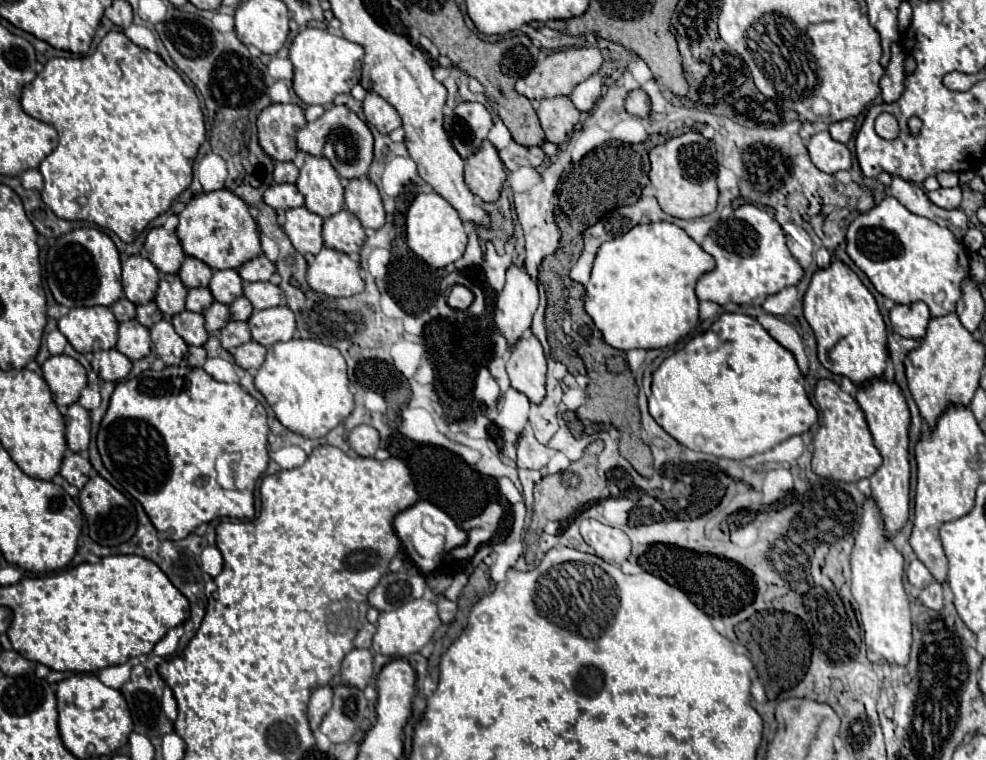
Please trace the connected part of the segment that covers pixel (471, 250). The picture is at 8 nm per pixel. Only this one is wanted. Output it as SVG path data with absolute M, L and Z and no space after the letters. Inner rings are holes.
M473 232L469 236L469 244L467 244L467 250L465 254L453 264L455 270L465 270L465 268L471 268L471 266L479 266L479 260L481 258L481 246L479 246L479 236Z

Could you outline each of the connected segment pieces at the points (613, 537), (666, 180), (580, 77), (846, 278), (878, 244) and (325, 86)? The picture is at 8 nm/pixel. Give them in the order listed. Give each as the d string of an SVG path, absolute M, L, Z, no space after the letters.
M593 518L581 520L581 536L605 562L621 564L631 554L629 536L619 528L601 524L599 520Z
M685 132L683 136L671 138L665 144L655 146L649 152L651 158L651 170L649 178L653 188L657 190L657 202L661 210L669 216L691 220L707 216L717 206L717 156L715 156L715 144L711 140L705 140L701 132Z
M569 48L569 50L553 52L543 62L539 62L525 78L517 80L515 90L519 94L525 94L529 100L569 96L577 84L581 84L583 80L587 80L589 76L593 76L599 70L601 62L603 62L603 58L597 48Z
M831 256L829 266L813 274L803 296L803 314L817 338L819 362L829 372L847 376L855 384L883 376L887 358L885 322L873 294L847 264L839 262L839 258Z
M887 196L871 212L857 216L847 230L847 254L851 260L867 274L871 284L879 294L891 298L895 304L913 304L925 302L931 310L931 316L945 316L955 312L957 300L963 296L963 280L969 274L969 250L951 234L951 230L931 222L929 218L911 214L899 200Z
M303 28L289 46L289 60L293 64L293 90L305 104L327 106L337 94L349 92L359 84L361 70L357 62L363 60L363 48L341 36L321 28Z

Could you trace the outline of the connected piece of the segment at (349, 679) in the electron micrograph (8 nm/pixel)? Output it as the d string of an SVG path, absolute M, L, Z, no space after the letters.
M353 648L349 654L345 654L343 666L341 666L343 684L365 688L369 684L371 674L373 674L373 652L371 650Z

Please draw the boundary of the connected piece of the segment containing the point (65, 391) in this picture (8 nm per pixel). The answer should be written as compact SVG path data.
M49 356L43 366L43 378L51 388L57 406L71 406L77 402L79 392L87 386L85 368L71 356Z

